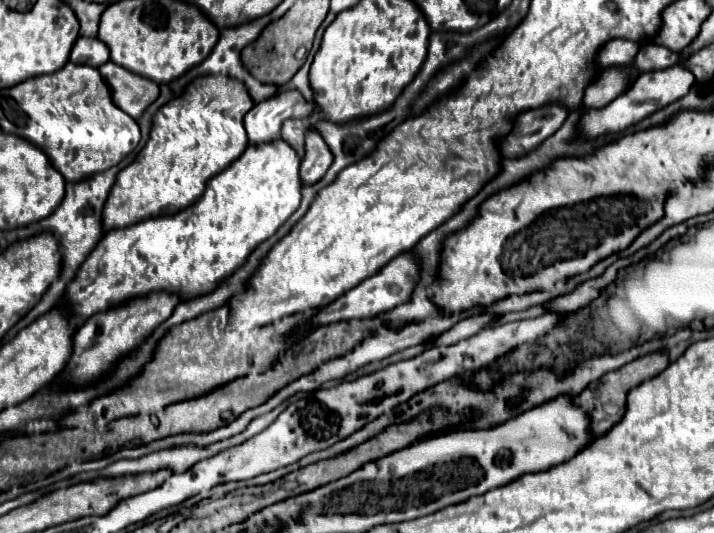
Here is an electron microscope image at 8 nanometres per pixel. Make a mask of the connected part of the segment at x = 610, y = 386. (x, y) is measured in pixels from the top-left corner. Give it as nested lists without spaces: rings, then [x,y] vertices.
[[[652,352],[652,354],[640,356],[640,358],[636,358],[636,360],[628,362],[628,364],[624,364],[622,368],[612,370],[612,372],[604,374],[600,380],[588,384],[588,386],[582,390],[582,394],[576,396],[576,404],[584,406],[584,408],[588,410],[588,414],[590,414],[590,418],[592,418],[592,436],[600,438],[600,436],[604,436],[612,426],[616,426],[616,424],[622,420],[624,412],[626,412],[626,396],[628,396],[628,392],[630,392],[632,388],[636,388],[638,384],[642,384],[642,382],[646,382],[646,380],[658,376],[668,364],[670,364],[668,352]]]

